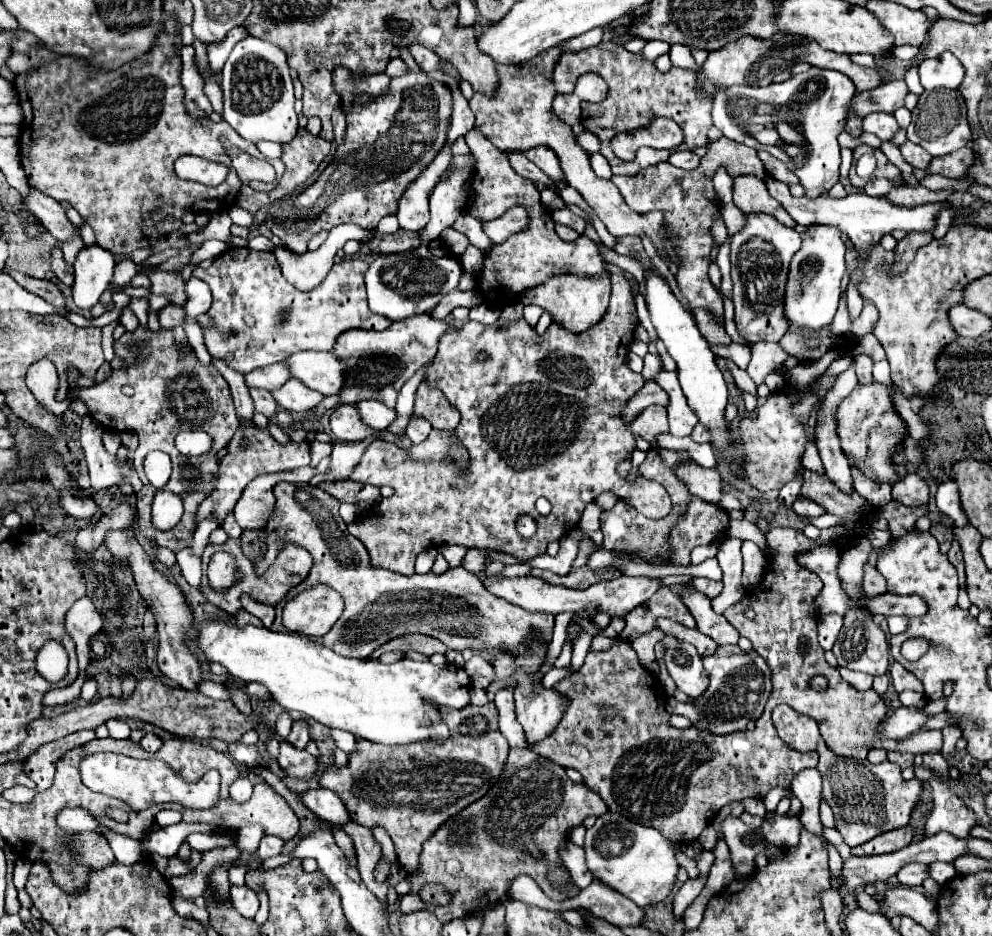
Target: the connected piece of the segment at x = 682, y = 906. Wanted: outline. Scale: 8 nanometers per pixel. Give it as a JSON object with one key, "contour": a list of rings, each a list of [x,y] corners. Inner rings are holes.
{"contour":[[[688,879],[676,893],[674,897],[674,917],[680,919],[686,911],[686,907],[694,901],[694,897],[702,891],[702,881],[698,879]]]}

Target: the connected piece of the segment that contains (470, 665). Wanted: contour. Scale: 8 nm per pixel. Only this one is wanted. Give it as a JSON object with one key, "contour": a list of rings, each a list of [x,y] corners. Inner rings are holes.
{"contour":[[[474,655],[470,661],[466,661],[464,665],[466,673],[468,675],[484,675],[490,683],[496,681],[496,675],[494,675],[494,667],[490,667],[488,661],[484,661],[480,655]]]}

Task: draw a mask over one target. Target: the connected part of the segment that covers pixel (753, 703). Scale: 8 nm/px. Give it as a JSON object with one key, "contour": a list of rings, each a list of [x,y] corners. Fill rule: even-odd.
{"contour":[[[738,645],[718,647],[714,655],[704,659],[704,669],[710,677],[708,689],[700,697],[690,699],[686,703],[680,703],[670,697],[666,703],[666,711],[684,715],[686,719],[690,719],[692,727],[700,731],[710,731],[712,735],[744,731],[750,721],[756,721],[762,715],[768,695],[772,691],[772,683],[770,669],[756,651],[742,651]]]}

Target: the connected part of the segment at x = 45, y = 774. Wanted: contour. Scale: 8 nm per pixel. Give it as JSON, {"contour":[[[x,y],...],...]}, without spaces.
{"contour":[[[76,731],[74,735],[66,735],[54,743],[46,743],[42,747],[38,747],[38,751],[28,757],[28,761],[24,763],[24,773],[38,785],[36,789],[46,789],[52,785],[52,777],[54,777],[54,767],[56,761],[70,749],[86,745],[88,741],[92,741],[96,735],[94,731]]]}

